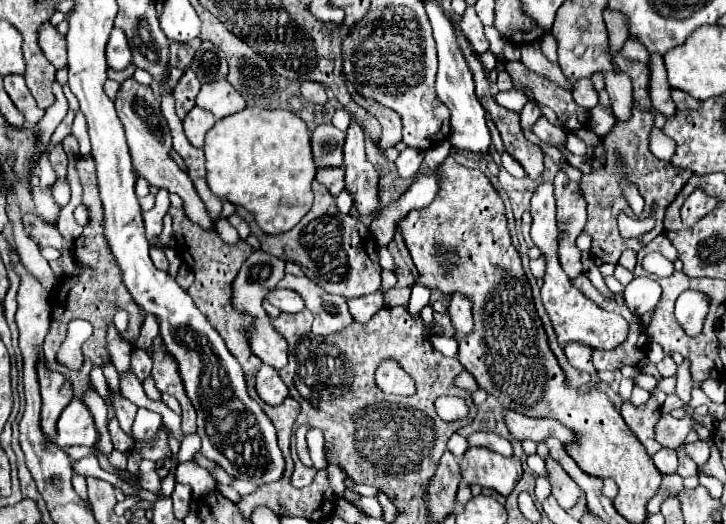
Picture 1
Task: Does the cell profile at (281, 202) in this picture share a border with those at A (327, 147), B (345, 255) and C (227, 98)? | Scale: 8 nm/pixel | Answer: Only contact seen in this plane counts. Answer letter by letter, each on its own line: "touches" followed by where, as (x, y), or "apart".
A: touches (311, 150)
B: touches (280, 232)
C: touches (231, 114)

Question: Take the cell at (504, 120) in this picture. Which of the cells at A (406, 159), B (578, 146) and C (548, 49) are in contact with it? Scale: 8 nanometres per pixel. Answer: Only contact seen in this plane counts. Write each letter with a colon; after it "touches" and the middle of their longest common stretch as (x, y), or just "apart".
A: apart
B: apart
C: apart

